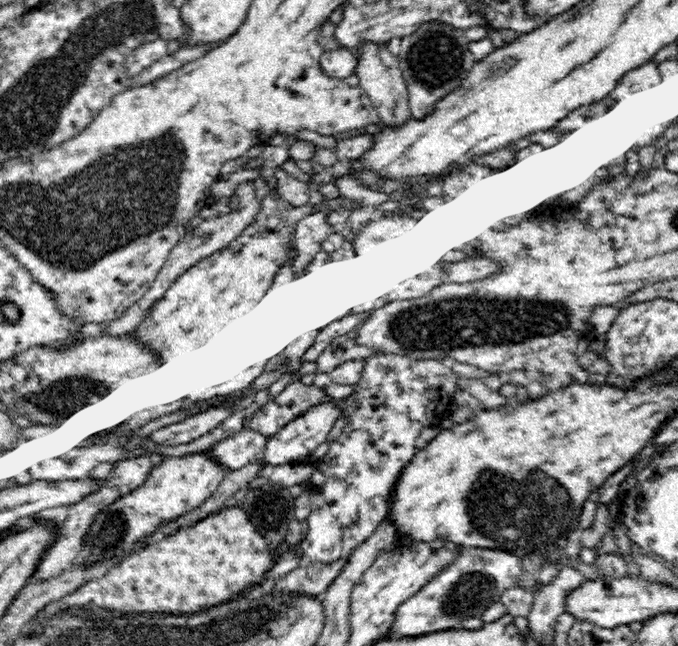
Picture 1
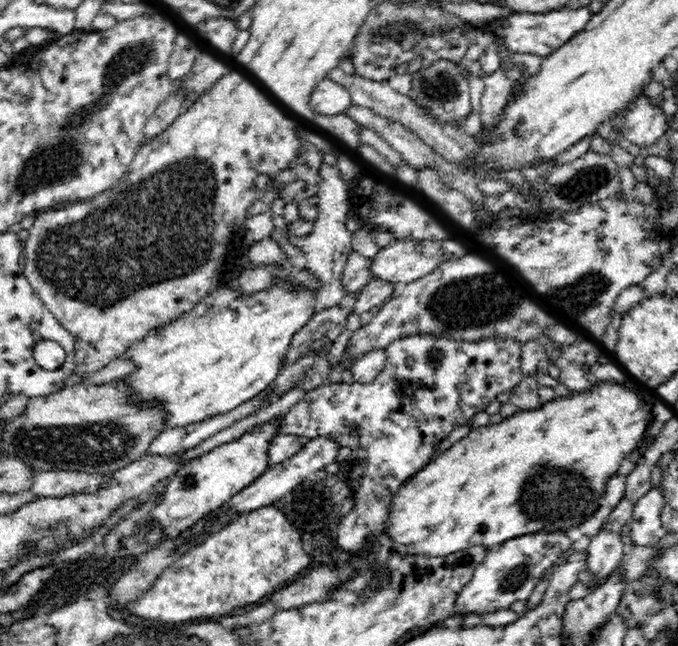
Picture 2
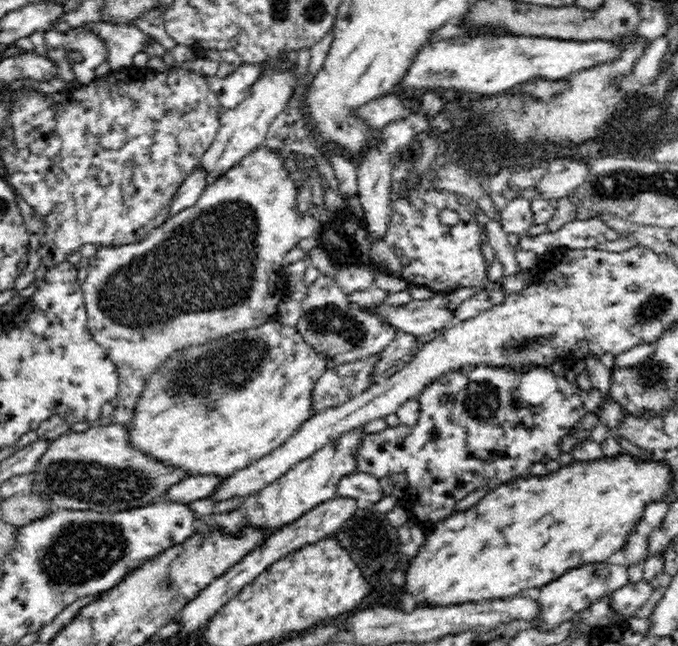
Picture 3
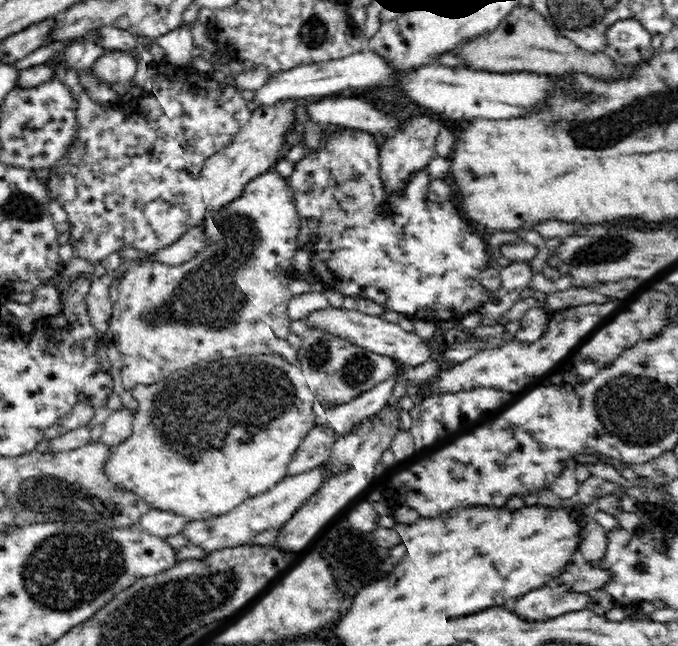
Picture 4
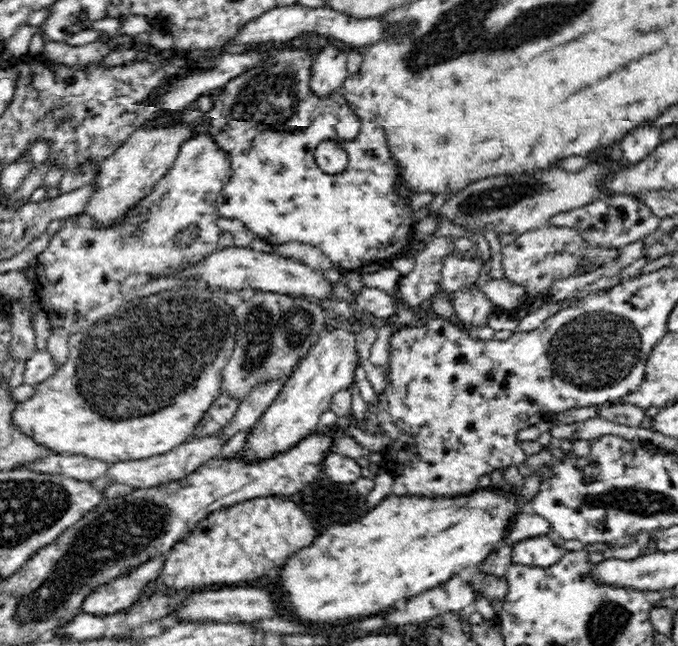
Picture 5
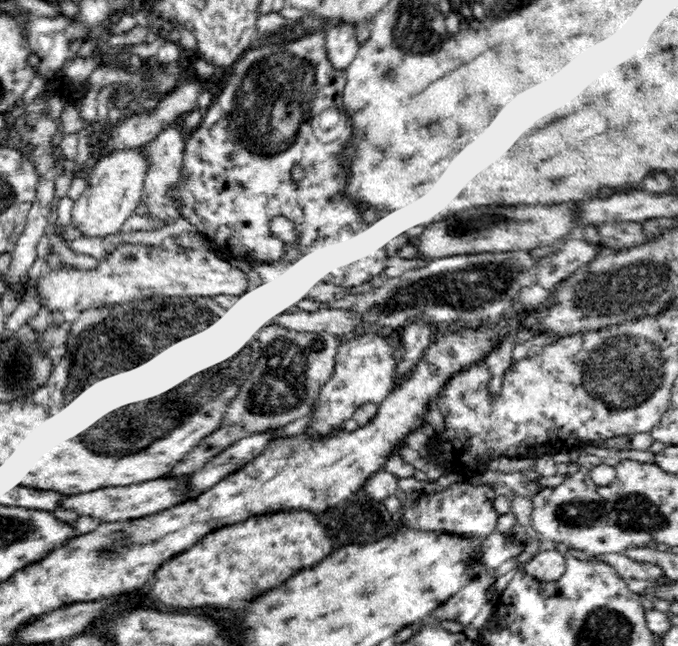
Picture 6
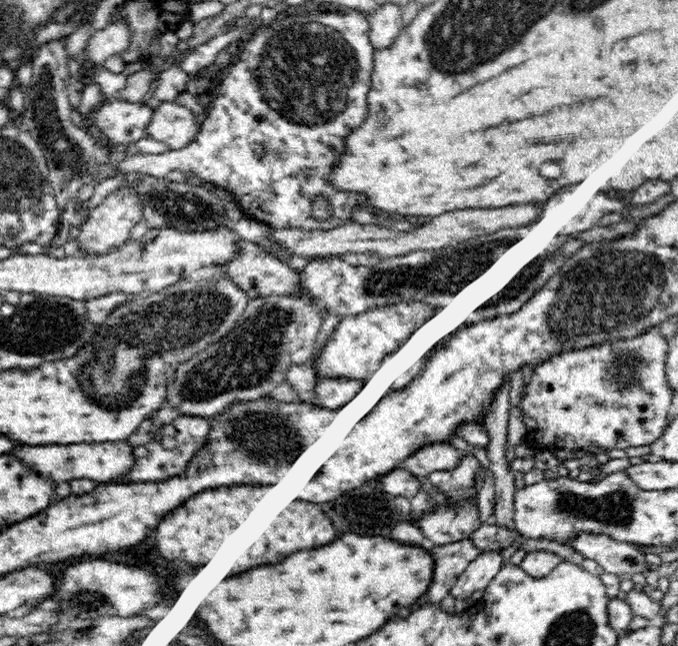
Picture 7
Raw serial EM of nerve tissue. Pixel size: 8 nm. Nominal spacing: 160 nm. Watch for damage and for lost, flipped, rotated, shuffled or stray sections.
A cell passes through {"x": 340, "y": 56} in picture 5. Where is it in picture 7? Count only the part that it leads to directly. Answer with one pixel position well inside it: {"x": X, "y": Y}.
{"x": 385, "y": 25}

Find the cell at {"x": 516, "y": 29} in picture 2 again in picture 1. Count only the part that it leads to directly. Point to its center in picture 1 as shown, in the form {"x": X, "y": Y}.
{"x": 549, "y": 1}

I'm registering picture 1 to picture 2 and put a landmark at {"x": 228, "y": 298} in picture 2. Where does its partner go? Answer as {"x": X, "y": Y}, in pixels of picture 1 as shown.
{"x": 188, "y": 256}

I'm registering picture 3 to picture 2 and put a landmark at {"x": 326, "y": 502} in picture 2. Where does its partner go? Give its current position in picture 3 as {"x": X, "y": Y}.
{"x": 377, "y": 537}

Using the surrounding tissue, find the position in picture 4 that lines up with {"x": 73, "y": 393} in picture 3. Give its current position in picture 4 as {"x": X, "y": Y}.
{"x": 81, "y": 404}

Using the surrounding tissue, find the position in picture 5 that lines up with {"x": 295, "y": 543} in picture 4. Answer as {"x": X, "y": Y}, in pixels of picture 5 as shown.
{"x": 235, "y": 469}

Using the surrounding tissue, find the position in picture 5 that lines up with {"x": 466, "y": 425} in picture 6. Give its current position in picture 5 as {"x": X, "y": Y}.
{"x": 441, "y": 410}

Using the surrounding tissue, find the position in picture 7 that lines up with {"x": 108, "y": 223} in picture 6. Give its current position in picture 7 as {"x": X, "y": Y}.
{"x": 132, "y": 208}

